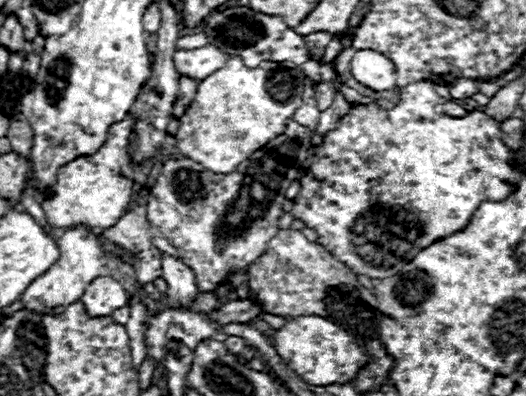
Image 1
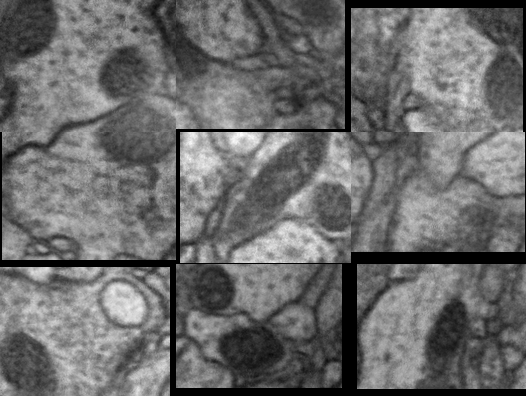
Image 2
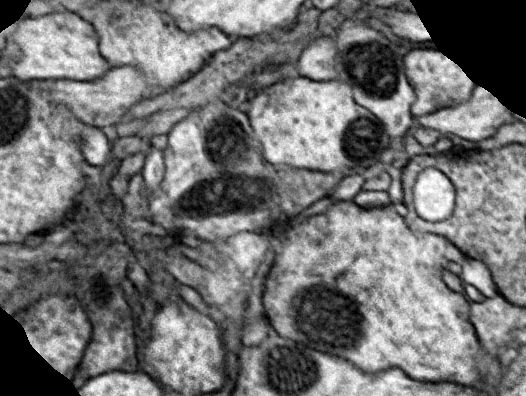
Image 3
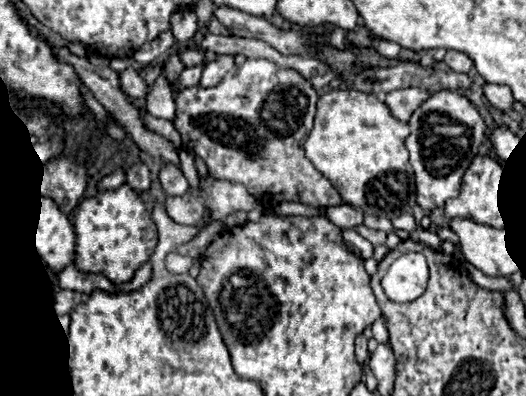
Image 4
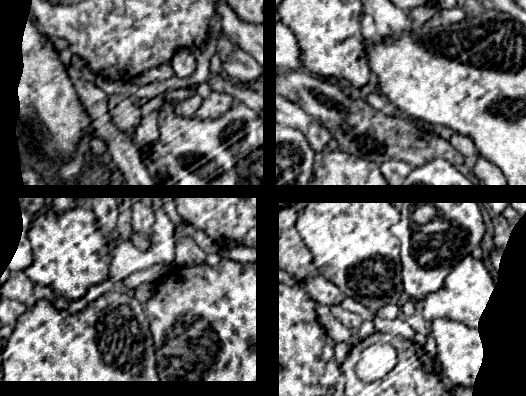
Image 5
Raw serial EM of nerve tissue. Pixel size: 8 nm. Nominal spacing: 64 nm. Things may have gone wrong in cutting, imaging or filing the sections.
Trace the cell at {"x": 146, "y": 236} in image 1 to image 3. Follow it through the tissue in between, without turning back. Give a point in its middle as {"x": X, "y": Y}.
{"x": 133, "y": 162}

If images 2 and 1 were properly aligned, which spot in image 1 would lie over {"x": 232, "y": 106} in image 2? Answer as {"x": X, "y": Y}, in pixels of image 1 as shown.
{"x": 295, "y": 273}

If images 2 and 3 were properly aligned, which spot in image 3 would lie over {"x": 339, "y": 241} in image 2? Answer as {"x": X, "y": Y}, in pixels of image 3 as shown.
{"x": 240, "y": 108}

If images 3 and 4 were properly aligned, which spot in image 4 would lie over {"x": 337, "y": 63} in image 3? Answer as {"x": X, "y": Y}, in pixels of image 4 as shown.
{"x": 421, "y": 117}

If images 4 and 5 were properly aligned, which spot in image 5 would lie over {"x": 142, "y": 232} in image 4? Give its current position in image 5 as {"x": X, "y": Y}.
{"x": 99, "y": 252}

